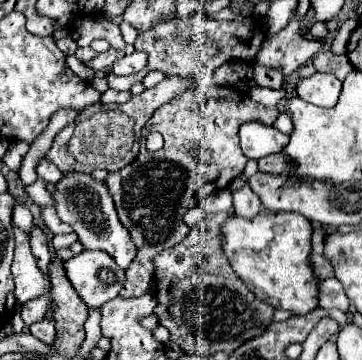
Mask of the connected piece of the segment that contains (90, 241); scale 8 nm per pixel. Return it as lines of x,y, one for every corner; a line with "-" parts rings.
67,173
55,187
57,187
57,193
53,195
53,199
55,199
55,209
59,219
73,227
79,241
87,249
105,251
115,259
115,263
121,269
127,269
137,255
137,247
129,237
129,231
117,219
117,211
105,183
93,181
91,175
85,175
85,173

